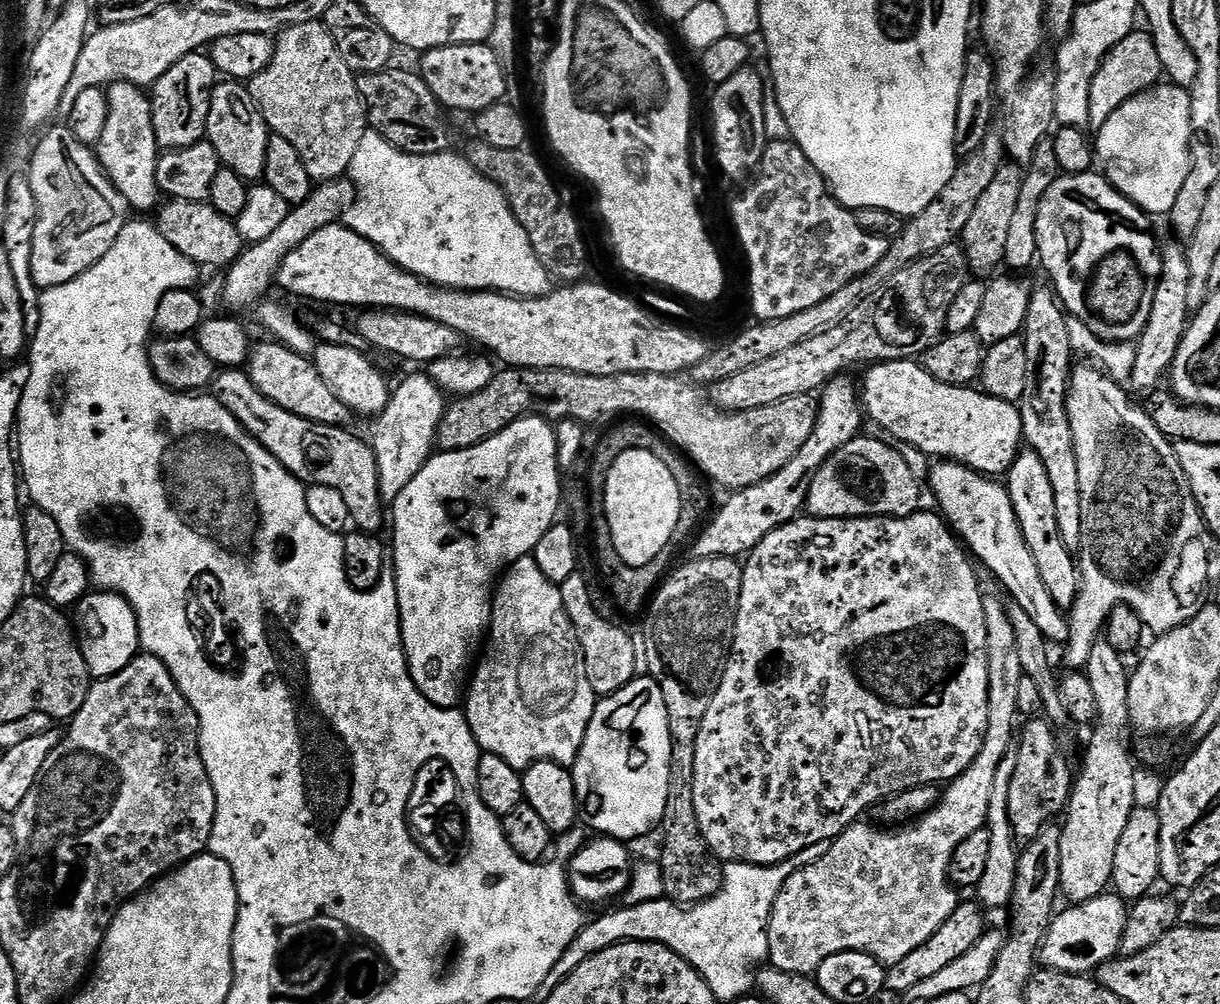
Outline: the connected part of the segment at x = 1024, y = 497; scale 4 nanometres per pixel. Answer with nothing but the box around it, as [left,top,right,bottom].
[1006,450,1080,610]

